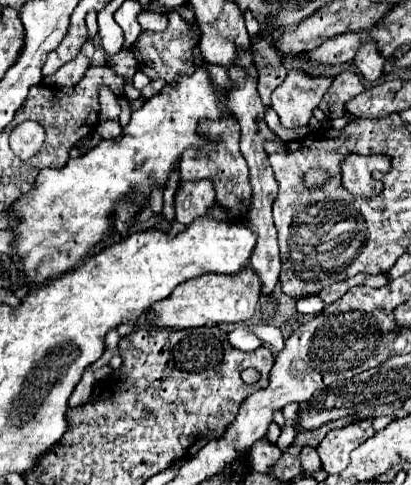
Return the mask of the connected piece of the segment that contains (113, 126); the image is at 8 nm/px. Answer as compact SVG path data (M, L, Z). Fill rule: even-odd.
M101 121L97 131L103 139L113 139L121 133L121 125L119 125L119 121Z

